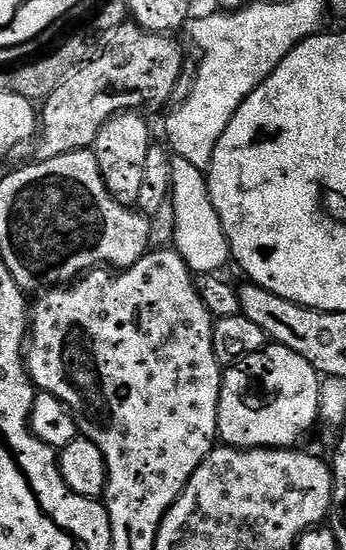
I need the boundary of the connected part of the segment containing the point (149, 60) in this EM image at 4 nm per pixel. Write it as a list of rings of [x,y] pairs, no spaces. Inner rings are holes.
[[[132,22],[119,25],[104,37],[105,45],[100,45],[96,55],[75,69],[59,90],[43,101],[36,159],[50,160],[68,152],[92,149],[99,130],[112,116],[145,110],[148,104],[167,103],[181,80],[181,48],[173,39],[169,34],[147,32]]]

